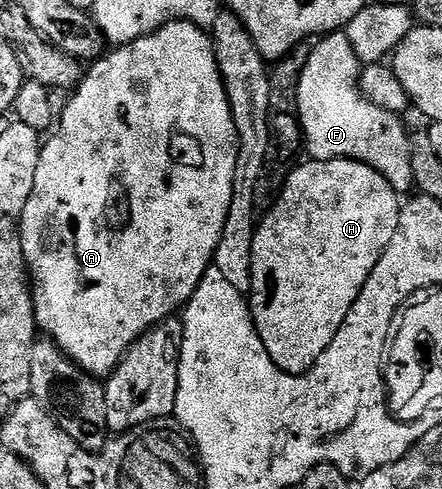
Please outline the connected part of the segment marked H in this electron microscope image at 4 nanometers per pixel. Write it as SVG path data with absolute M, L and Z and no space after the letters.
M311 160L306 163L286 173L281 184L279 201L258 221L253 238L252 288L249 293L251 322L255 325L265 350L269 350L269 358L273 358L273 362L282 372L294 376L310 370L317 362L317 358L321 358L321 354L329 350L329 342L337 338L337 330L341 330L345 318L349 318L349 310L353 310L353 302L357 302L365 282L369 282L373 266L381 262L381 254L385 254L389 242L393 242L393 234L397 234L397 222L401 211L400 193L395 192L391 183L381 174L377 174L377 170L356 160Z

